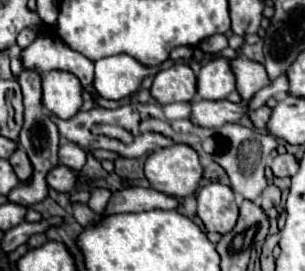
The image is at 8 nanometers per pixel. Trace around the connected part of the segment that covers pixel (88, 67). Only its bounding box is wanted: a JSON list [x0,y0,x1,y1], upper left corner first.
[20,38,100,98]

